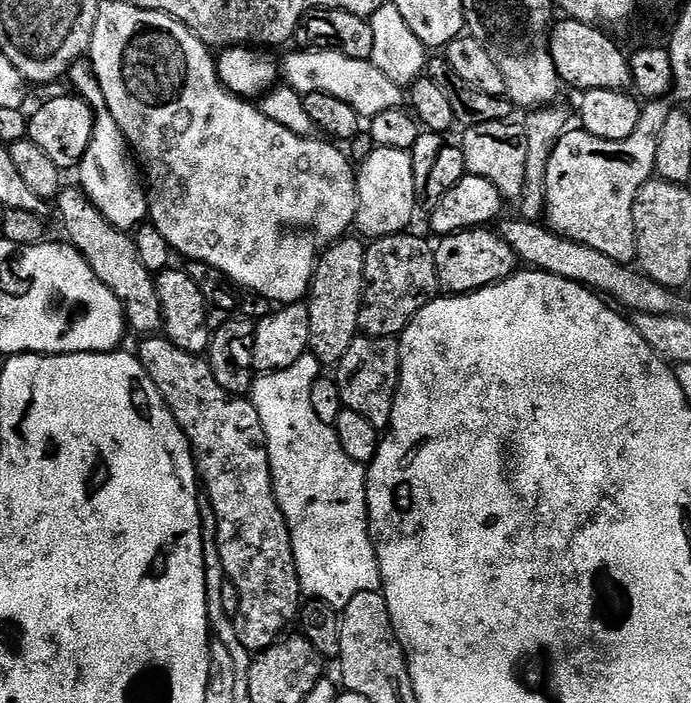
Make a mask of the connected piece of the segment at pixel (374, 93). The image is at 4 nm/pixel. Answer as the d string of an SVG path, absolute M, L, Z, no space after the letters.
M327 50L295 51L285 58L284 64L282 60L282 80L287 87L293 88L294 91L299 92L303 97L314 94L315 92L334 94L334 98L342 98L342 102L354 106L354 110L362 118L377 116L378 114L382 114L382 110L398 108L405 103L405 89L401 85L390 82L390 78L386 78L386 74L382 74L382 70L378 70L378 66L374 66L371 60L350 58L341 52L330 52Z

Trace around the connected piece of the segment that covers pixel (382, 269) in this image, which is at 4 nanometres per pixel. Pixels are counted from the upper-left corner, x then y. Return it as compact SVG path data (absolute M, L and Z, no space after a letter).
M383 236L381 240L371 241L364 254L364 300L360 304L359 331L365 336L399 337L410 326L412 319L426 307L431 300L437 299L441 291L438 270L436 269L436 249L427 244L420 236Z

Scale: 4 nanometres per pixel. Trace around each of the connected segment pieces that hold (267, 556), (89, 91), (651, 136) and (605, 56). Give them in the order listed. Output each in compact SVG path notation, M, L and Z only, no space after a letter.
M152 334L141 340L144 341L138 351L139 362L154 386L158 386L158 394L162 394L164 404L186 434L188 444L192 447L192 456L196 459L196 475L202 485L203 495L214 510L224 575L227 583L236 587L240 599L238 614L234 618L238 642L242 642L248 652L261 652L289 631L288 623L291 620L293 623L300 611L302 593L290 530L274 494L268 447L258 410L254 410L251 399L243 395L232 395L218 386L218 380L214 378L212 368L203 355L178 350L178 346L160 334Z
M81 58L70 69L70 81L75 95L92 107L96 114L94 134L90 138L90 146L86 146L86 154L78 165L80 172L79 187L98 206L98 210L115 228L135 230L149 219L148 193L142 183L142 172L128 147L128 140L122 134L122 126L114 122L114 114L106 106L106 98L102 98L102 86L98 86L98 78L94 74L91 63Z
M663 99L649 100L643 105L640 113L640 121L634 130L634 134L630 134L630 138L622 138L621 140L607 140L606 138L594 138L594 134L583 130L569 130L564 133L562 139L554 146L554 154L550 154L550 166L546 166L546 206L544 214L546 224L551 231L556 232L559 236L565 236L568 240L573 240L579 244L590 246L594 250L598 250L602 254L606 254L606 258L614 258L614 262L619 264L631 265L636 260L636 227L634 226L634 202L638 198L638 190L642 190L642 186L647 180L653 179L656 170L656 155L658 154L658 142L656 139L662 134L662 125L666 123L670 108L664 105Z
M560 18L553 23L551 54L560 79L567 87L569 84L572 88L580 88L581 93L599 88L623 92L631 85L629 53L624 53L604 32L607 31L603 27L571 18Z

